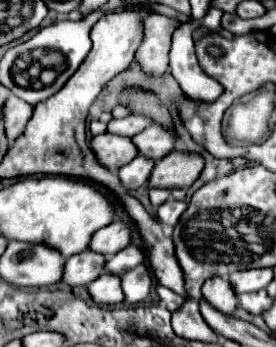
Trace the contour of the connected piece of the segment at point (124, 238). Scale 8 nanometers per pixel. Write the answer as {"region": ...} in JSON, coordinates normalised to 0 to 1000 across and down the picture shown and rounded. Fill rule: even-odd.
{"region":[[[406,640],[333,680],[319,715],[370,738],[406,738],[428,720],[457,715],[464,703],[471,703],[471,657],[449,640]]]}

